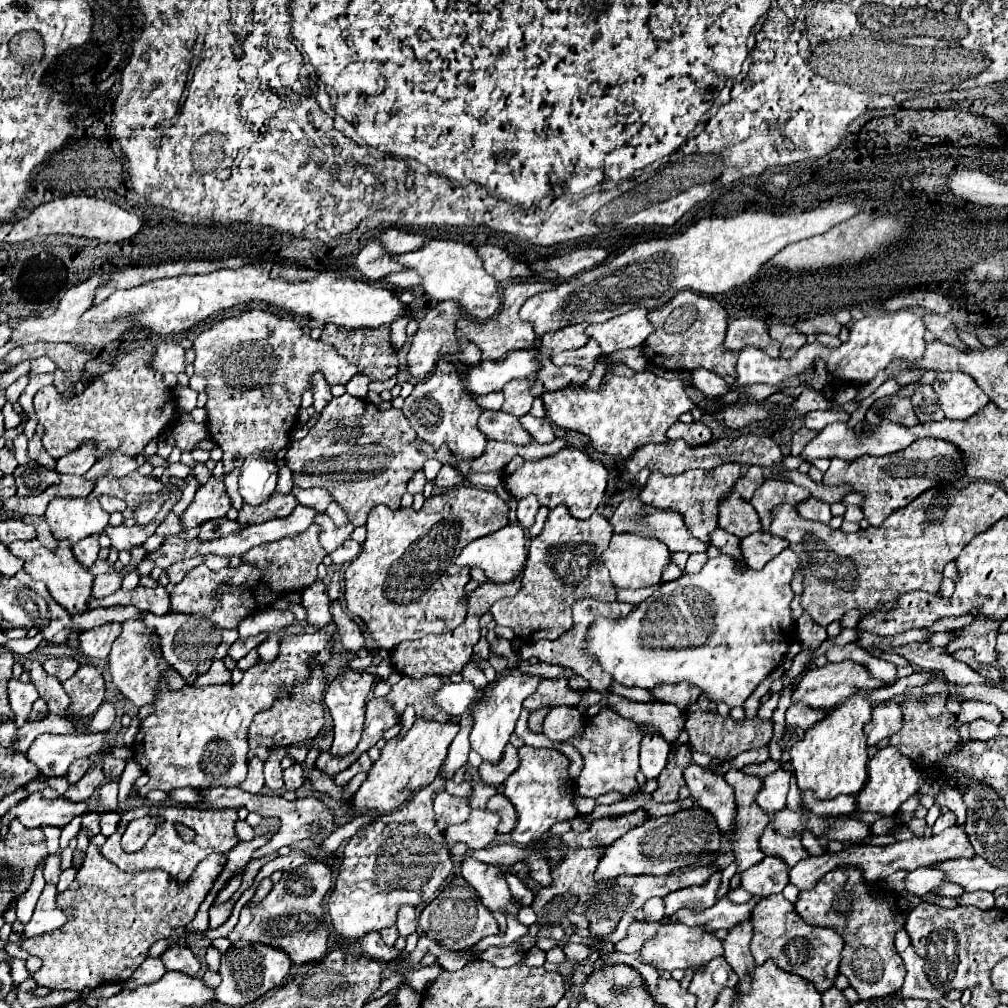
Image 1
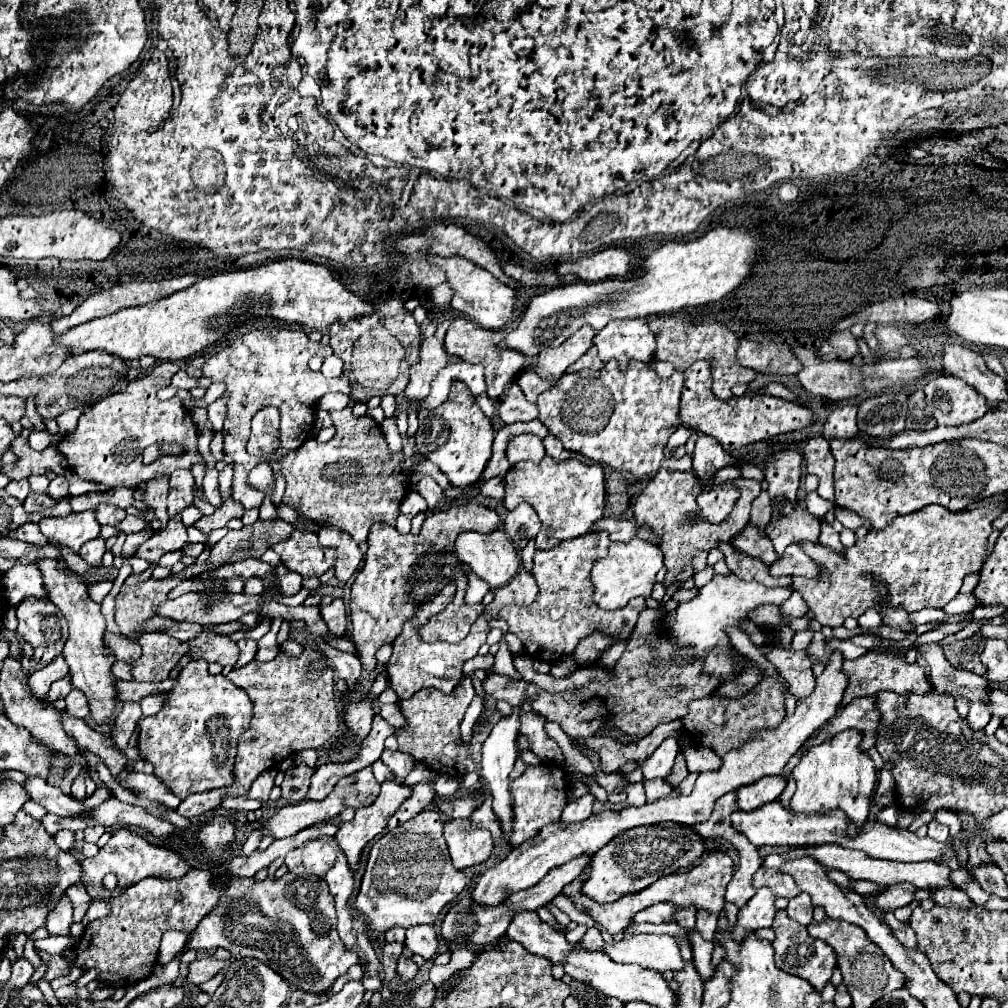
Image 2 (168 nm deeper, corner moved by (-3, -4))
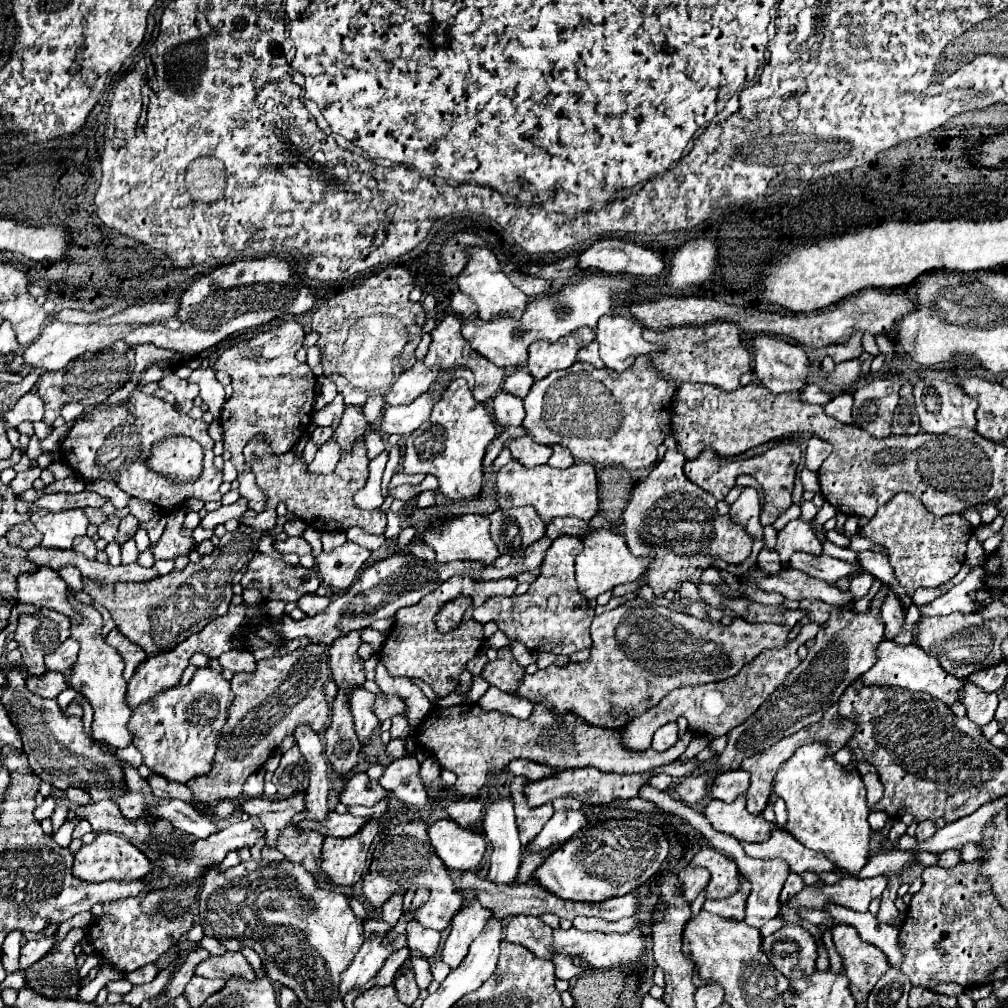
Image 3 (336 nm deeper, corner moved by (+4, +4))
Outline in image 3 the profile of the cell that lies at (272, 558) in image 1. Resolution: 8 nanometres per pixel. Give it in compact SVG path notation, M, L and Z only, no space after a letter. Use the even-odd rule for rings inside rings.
M292 536L286 540L274 540L274 548L282 554L298 554L298 556L312 554L312 546L302 536Z

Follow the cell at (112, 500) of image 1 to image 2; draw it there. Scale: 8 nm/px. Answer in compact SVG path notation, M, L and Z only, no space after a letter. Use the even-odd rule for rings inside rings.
M99 504L99 506L95 508L95 518L99 520L101 526L105 526L105 524L115 526L115 524L121 522L125 516L127 516L127 512L125 512L125 510L119 510L119 508L115 508L115 506Z

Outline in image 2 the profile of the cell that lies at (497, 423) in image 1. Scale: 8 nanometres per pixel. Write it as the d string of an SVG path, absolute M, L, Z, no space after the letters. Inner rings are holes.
M521 434L515 436L507 446L507 458L509 464L517 464L523 460L531 460L533 464L539 464L545 456L545 446L539 436L533 434Z

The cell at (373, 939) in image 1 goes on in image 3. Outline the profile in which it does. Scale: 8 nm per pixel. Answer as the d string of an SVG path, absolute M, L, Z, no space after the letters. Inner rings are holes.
M412 968L408 970L408 974L406 974L406 972L398 974L398 976L394 978L392 986L394 986L396 994L398 994L398 1000L404 1002L406 1006L412 1006L414 1000L418 998L420 988L418 988L418 984L416 984L416 980L414 980L414 972L412 972Z

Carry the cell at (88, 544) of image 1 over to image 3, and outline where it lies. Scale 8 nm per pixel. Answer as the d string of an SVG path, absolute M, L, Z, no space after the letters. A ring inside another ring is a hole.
M80 536L74 540L74 546L72 546L76 552L82 552L86 558L94 560L96 558L96 546L94 546L94 540L90 536Z

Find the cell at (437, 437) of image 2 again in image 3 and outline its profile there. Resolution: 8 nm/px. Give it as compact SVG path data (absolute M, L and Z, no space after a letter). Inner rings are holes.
M456 378L446 388L442 400L434 406L430 420L408 434L402 470L406 474L434 474L438 478L440 492L452 500L478 496L482 488L484 450L494 436L496 426L492 414L484 408L484 404L474 400L466 380Z

